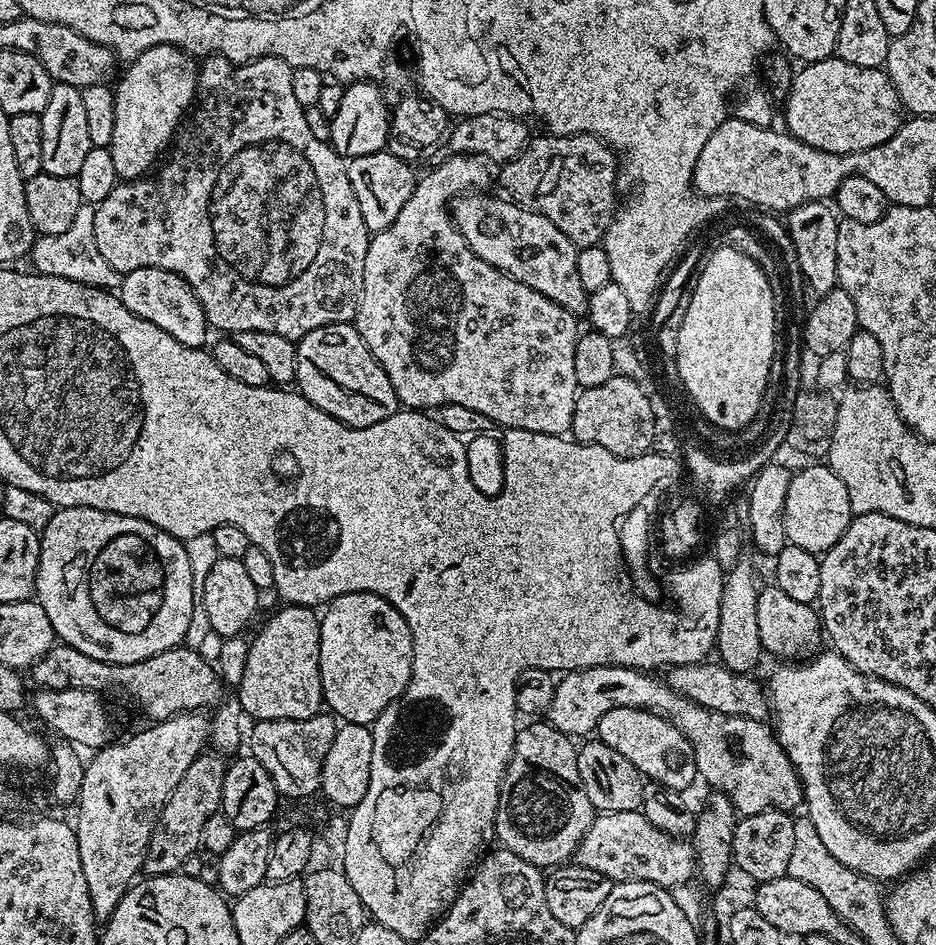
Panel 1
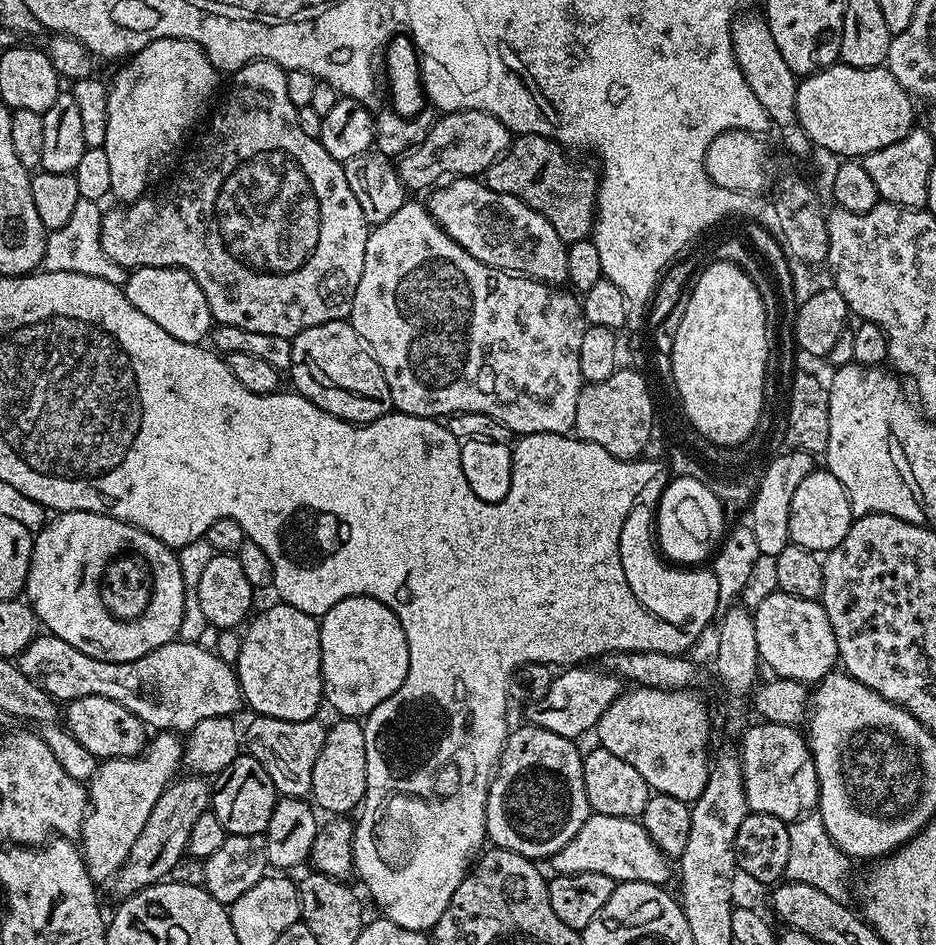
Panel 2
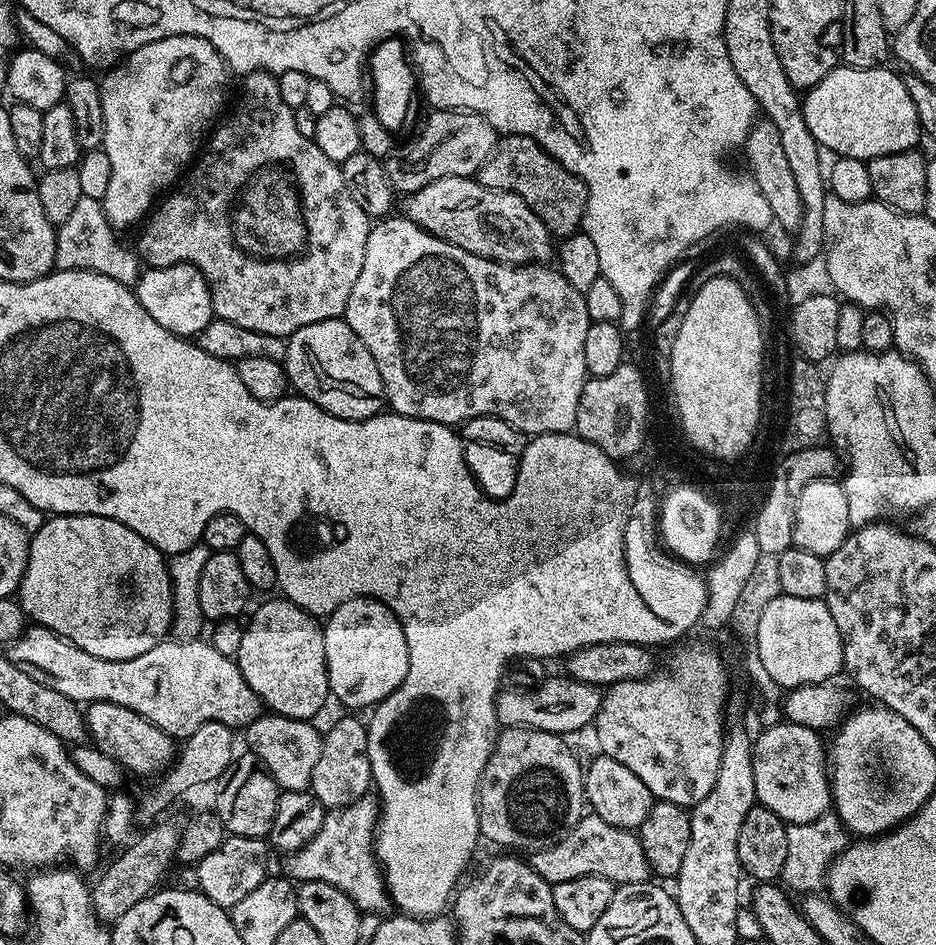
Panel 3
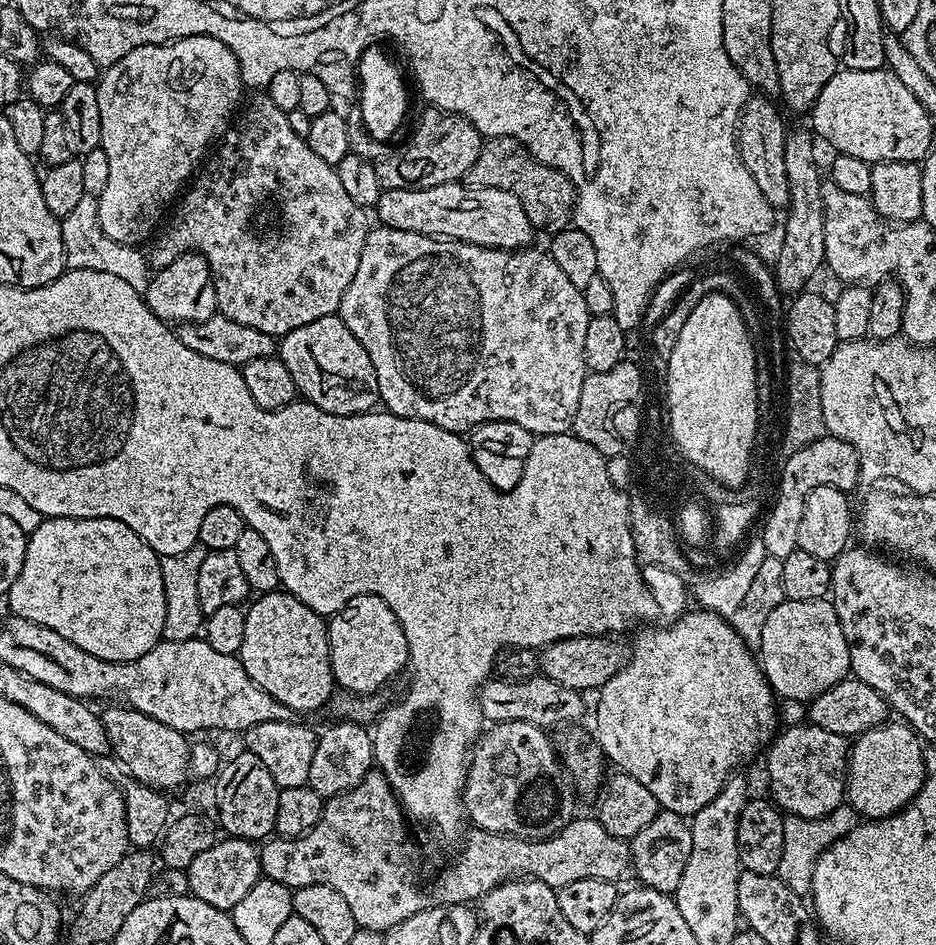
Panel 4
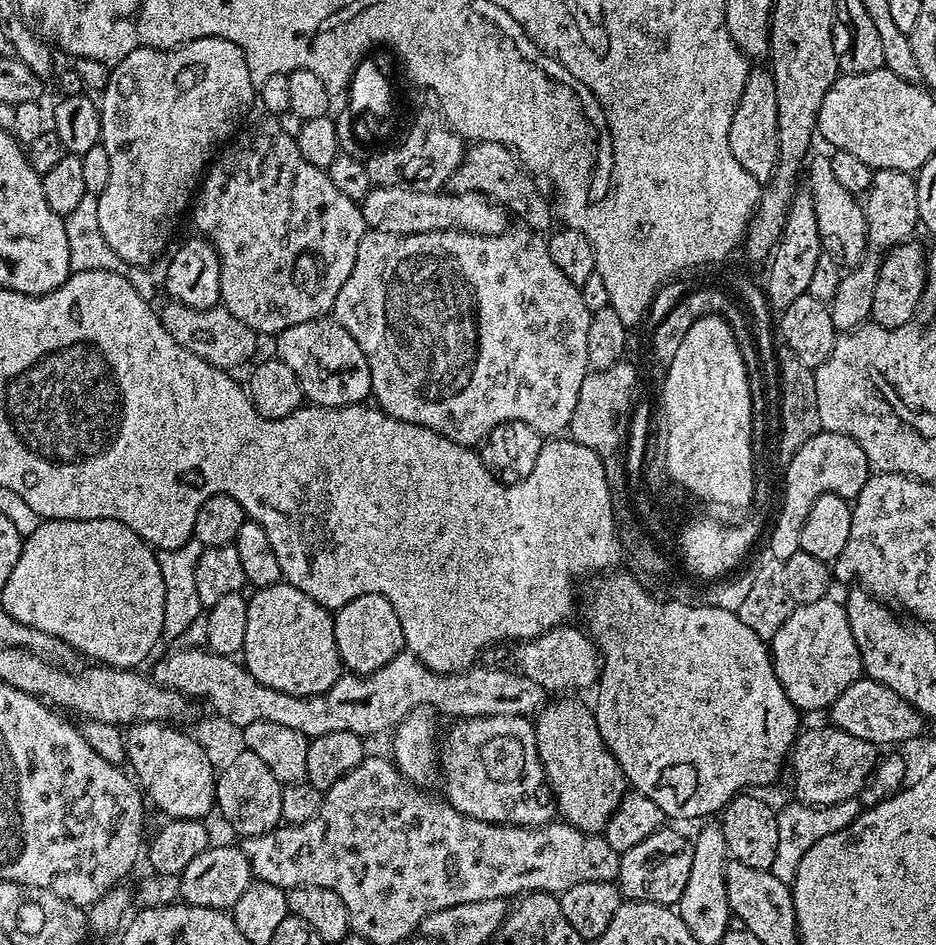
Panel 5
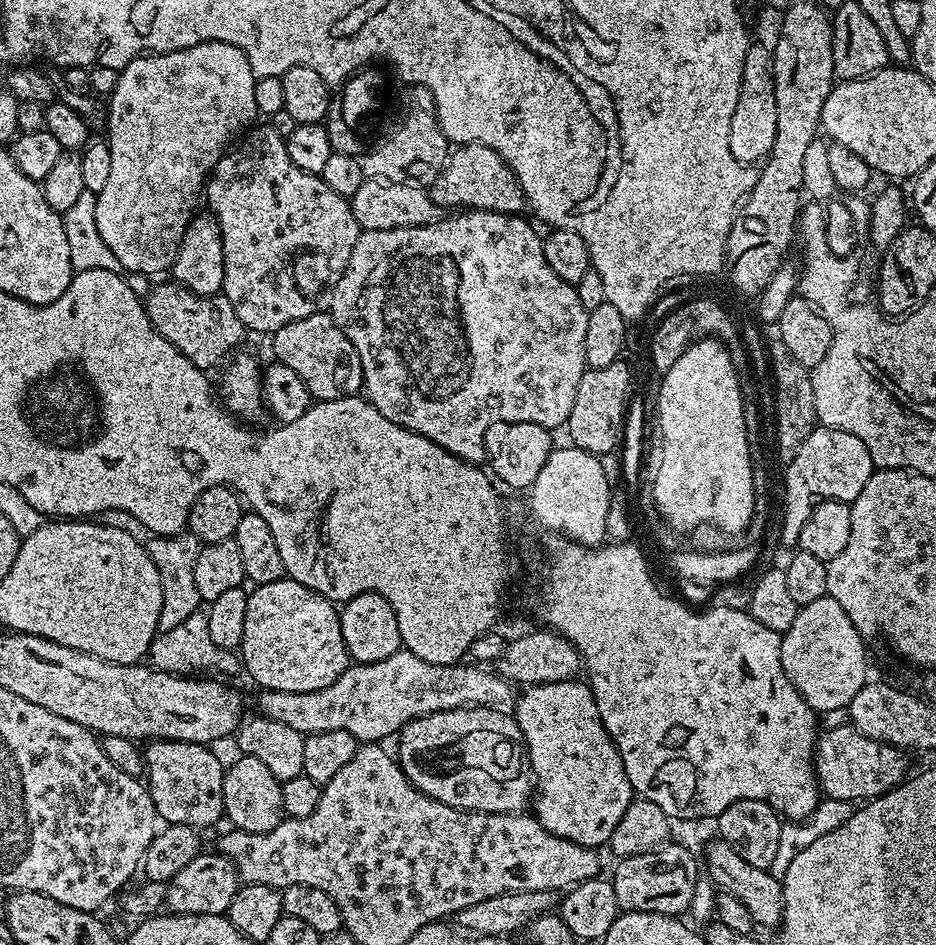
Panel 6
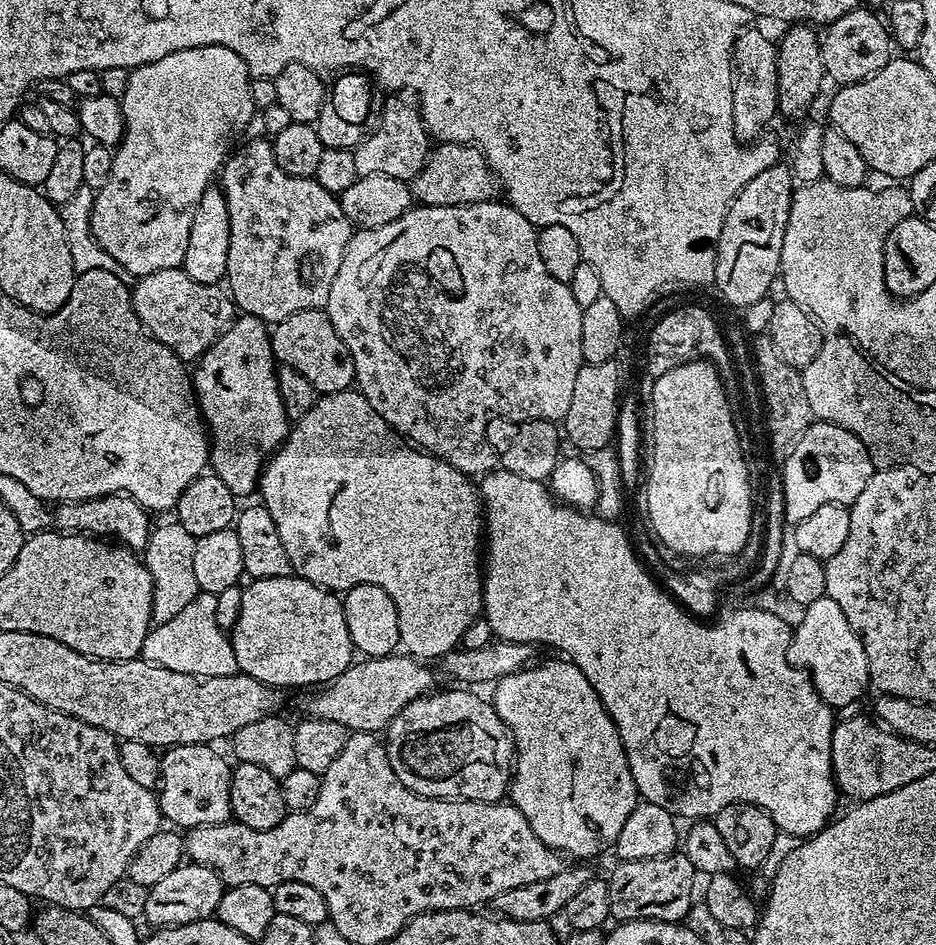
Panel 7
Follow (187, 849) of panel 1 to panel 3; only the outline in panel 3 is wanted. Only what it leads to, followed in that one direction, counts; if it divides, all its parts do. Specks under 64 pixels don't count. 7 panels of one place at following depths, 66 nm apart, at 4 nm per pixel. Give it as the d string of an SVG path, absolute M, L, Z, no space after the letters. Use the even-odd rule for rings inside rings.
M161 819L159 822L145 827L142 831L144 833L140 837L137 835L123 849L125 852L97 878L96 884L94 880L90 888L92 909L100 921L114 922L118 918L122 918L122 914L126 914L126 910L130 910L138 902L142 902L142 898L151 896L161 887L160 879L167 874L168 867L174 864L180 841L180 828L172 825L166 819Z

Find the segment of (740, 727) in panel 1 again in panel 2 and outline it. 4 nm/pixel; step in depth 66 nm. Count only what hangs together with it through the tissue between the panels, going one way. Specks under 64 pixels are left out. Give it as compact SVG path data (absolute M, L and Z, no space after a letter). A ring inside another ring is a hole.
M568 666L553 675L550 690L546 690L544 697L527 705L526 720L554 734L580 738L583 732L591 733L597 722L604 719L606 710L620 697L621 691L622 681L614 674L596 666ZM756 722L744 729L739 740L738 755L744 775L746 800L751 811L774 814L774 818L782 818L785 822L794 821L799 816L806 816L817 811L820 802L818 774L814 770L814 758L812 751L808 748L805 733L799 727L790 724Z

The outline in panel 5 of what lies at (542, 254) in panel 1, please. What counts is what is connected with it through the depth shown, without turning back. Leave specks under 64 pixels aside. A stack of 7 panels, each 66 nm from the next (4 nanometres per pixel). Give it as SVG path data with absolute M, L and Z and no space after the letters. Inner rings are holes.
M402 186L372 187L366 198L359 201L364 219L365 229L374 232L389 232L391 236L426 236L429 234L500 234L509 227L510 213L495 200L475 192L474 194L458 194L441 190L439 192L423 192Z

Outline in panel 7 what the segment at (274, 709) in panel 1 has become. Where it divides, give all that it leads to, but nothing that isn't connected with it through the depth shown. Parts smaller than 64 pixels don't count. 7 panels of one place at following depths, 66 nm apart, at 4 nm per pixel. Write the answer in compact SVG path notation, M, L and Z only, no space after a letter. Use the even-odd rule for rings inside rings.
M295 574L278 578L252 580L243 585L241 609L230 639L236 667L241 673L272 688L308 688L311 684L327 686L354 663L354 649L341 597L335 591L319 588L314 582Z

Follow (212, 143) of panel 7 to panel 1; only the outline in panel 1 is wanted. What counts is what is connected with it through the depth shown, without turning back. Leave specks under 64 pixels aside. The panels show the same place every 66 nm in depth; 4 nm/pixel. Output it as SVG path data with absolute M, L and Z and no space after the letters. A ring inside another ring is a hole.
M159 44L138 54L125 68L124 77L114 84L114 138L107 148L119 179L131 182L141 179L171 145L186 110L196 99L198 64L181 48Z

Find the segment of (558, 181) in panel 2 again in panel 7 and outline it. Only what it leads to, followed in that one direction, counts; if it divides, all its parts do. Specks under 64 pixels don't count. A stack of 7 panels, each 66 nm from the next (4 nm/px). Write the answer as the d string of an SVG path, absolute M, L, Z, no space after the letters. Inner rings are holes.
M437 143L429 151L428 161L410 181L412 198L420 206L462 206L497 195L498 181L484 154L471 144Z

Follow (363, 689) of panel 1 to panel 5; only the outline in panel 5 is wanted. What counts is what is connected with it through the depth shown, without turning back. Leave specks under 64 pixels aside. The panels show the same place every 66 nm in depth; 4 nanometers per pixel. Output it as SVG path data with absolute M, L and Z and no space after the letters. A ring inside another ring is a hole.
M363 592L346 602L346 606L335 609L334 638L338 642L341 665L357 676L370 675L374 670L386 666L390 658L405 651L402 622L398 622L394 606L373 592Z

